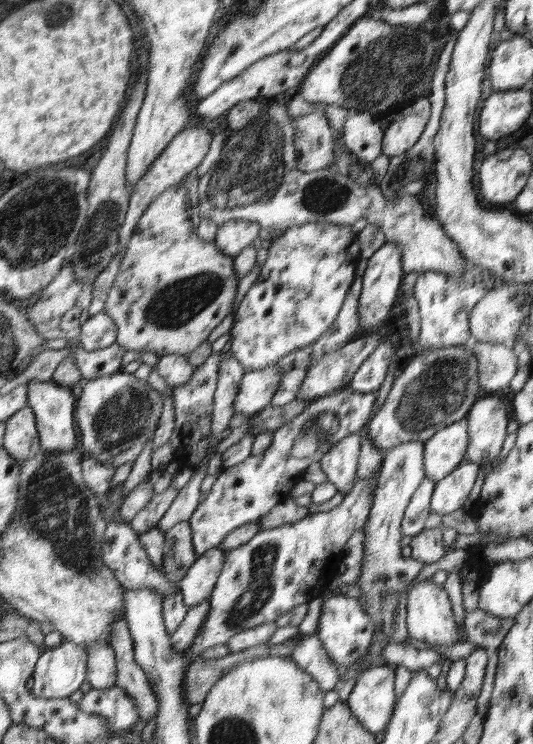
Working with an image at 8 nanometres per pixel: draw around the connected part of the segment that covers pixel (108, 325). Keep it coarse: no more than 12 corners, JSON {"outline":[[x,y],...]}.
{"outline":[[104,311],[83,326],[80,346],[97,351],[115,343],[116,323]]}

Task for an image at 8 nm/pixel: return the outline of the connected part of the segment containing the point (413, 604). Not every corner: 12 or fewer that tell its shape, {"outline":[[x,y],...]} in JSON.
{"outline":[[431,578],[406,599],[409,638],[458,640],[448,594]]}

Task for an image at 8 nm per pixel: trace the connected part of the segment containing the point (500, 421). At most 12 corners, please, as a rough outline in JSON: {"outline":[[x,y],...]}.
{"outline":[[499,396],[476,402],[466,417],[467,458],[490,469],[508,434]]}

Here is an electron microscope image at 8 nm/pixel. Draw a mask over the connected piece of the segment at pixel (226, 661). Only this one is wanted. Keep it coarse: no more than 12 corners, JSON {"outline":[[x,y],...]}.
{"outline":[[300,632],[219,659],[192,661],[184,679],[188,704],[204,702],[237,664],[262,656],[289,657]]}

